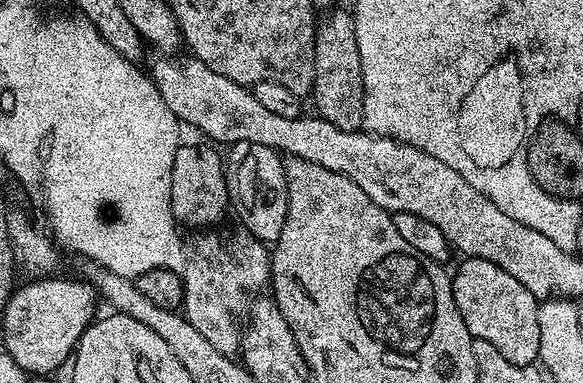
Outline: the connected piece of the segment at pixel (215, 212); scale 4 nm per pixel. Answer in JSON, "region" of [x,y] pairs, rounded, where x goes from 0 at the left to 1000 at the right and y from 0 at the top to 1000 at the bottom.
{"region":[[[305,379],[292,457],[297,567],[305,582],[324,585],[334,590],[333,595],[362,595],[374,587],[369,582],[384,564],[396,522],[389,449],[383,444],[379,413],[362,386],[364,379],[353,379]]]}

